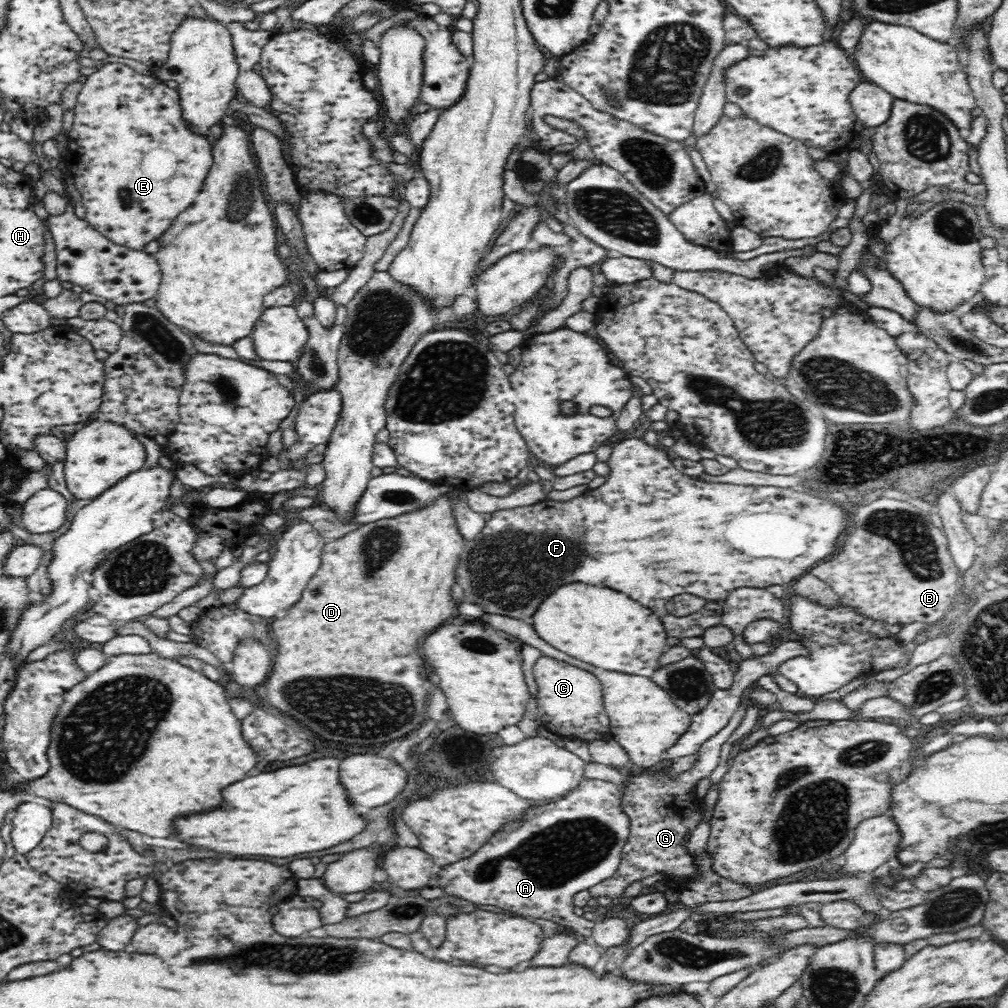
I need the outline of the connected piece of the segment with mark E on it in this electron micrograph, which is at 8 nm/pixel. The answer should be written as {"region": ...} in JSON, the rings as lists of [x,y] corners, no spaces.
{"region":[[[106,63],[98,71],[84,78],[84,84],[80,90],[74,107],[74,121],[72,130],[67,136],[67,155],[64,158],[66,172],[71,182],[80,193],[81,204],[85,208],[85,219],[118,246],[130,248],[130,250],[142,251],[150,241],[158,240],[166,229],[172,225],[173,220],[198,198],[198,192],[204,184],[204,178],[212,166],[211,145],[205,135],[194,132],[189,127],[189,122],[183,117],[179,91],[168,87],[162,79],[154,74],[144,75],[134,71],[124,63]]]}

